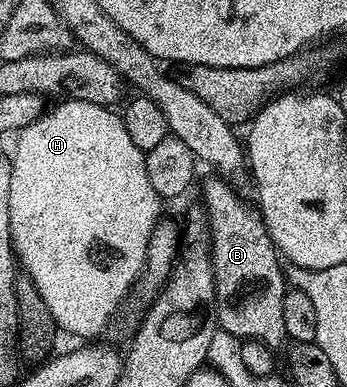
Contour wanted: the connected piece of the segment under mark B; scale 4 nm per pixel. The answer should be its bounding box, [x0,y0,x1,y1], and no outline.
[202,178,286,349]

